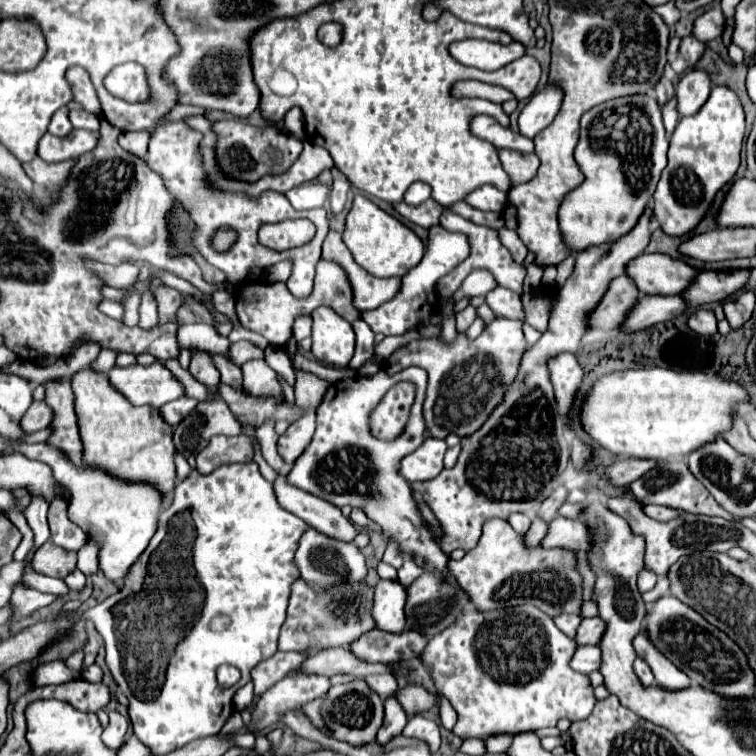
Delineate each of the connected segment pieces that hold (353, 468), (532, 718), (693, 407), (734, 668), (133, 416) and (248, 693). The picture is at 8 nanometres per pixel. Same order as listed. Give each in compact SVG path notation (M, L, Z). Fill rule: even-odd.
M409 366L407 370L401 370L393 376L389 376L385 370L379 370L373 376L353 376L331 384L323 402L317 408L317 430L313 434L313 440L305 448L303 456L295 460L293 468L287 474L287 480L291 486L307 490L315 496L321 496L323 500L339 508L345 504L353 508L355 506L363 508L365 514L383 528L385 536L399 540L401 550L405 554L411 552L415 560L427 560L429 566L435 570L435 574L439 574L441 578L453 580L445 572L445 564L449 556L439 548L439 544L433 540L433 534L423 526L415 498L411 494L411 486L397 474L399 460L411 454L413 450L417 450L427 436L427 424L423 424L425 392L427 392L427 372L415 366ZM399 380L415 382L417 398L411 408L411 418L405 432L393 442L383 442L369 434L367 416L371 408L379 404L385 392ZM333 452L335 452L335 458L333 458ZM363 466L365 466L365 472L363 472Z
M513 606L513 608L495 608L491 612L469 610L455 624L447 626L443 632L435 634L425 652L423 664L435 684L435 690L449 698L451 706L459 714L459 720L453 732L459 738L479 738L487 740L497 734L523 734L535 732L541 728L557 726L557 720L569 718L571 722L587 718L597 698L587 674L575 672L569 662L575 654L577 644L567 638L555 622L535 606Z
M641 368L641 370L623 370L613 372L595 382L585 404L581 406L581 424L583 430L605 450L619 458L651 458L651 460L669 460L681 458L711 440L723 438L725 432L733 428L735 404L749 402L751 396L741 382L735 382L725 376L711 376L705 372L679 372L669 368Z
M663 596L661 600L655 602L653 612L647 614L645 618L645 630L651 642L679 670L683 670L693 684L699 684L723 696L735 696L735 698L753 696L755 678L741 648L733 640L723 636L721 630L711 626L699 612L695 612L675 596Z
M91 368L79 370L71 378L71 384L83 440L83 462L103 468L125 480L149 482L167 496L167 492L175 486L175 446L171 440L173 428L163 424L159 410L151 406L135 408L127 404L127 398L119 396L119 392L107 384L107 374L95 372Z
M249 682L245 686L241 687L233 697L233 706L235 710L242 711L251 704L254 698L253 692L254 686Z

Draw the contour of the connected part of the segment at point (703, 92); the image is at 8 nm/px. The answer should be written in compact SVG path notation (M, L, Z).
M703 70L687 72L677 84L677 112L681 118L693 116L707 102L711 92L711 80Z

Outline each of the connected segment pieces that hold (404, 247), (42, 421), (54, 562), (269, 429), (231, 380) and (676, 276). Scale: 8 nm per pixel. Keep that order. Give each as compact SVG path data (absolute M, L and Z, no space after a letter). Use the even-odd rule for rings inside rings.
M357 194L353 200L353 208L347 214L347 224L343 232L343 242L353 254L353 260L365 268L371 276L377 278L403 278L413 266L417 266L423 258L425 246L421 238L401 224L391 214L383 212L377 204L367 200L365 196Z
M33 402L29 406L29 410L25 412L21 426L25 432L33 434L45 426L49 426L53 422L53 410L47 406L47 402Z
M45 542L33 556L31 566L35 572L51 578L65 578L71 570L75 570L77 562L77 552L67 552L53 542Z
M265 422L263 426L257 428L257 440L261 444L261 454L265 462L275 470L281 472L285 460L277 454L277 434L273 430L273 422Z
M210 352L210 354L215 362L215 366L217 366L219 372L221 372L221 382L225 382L225 384L229 384L229 386L241 390L241 388L243 388L243 384L241 384L241 368L239 368L237 364L225 360L223 356L219 356L217 353Z
M643 254L627 264L627 274L637 288L643 294L659 296L683 294L699 272L699 268L693 268L667 254Z

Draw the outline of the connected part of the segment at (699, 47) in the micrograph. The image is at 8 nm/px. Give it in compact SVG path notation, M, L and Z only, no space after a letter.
M685 36L683 42L681 42L681 48L679 48L679 56L671 64L671 68L677 74L683 74L683 72L695 68L695 64L701 60L703 54L705 54L705 44L699 42L699 40L695 40L693 36Z

